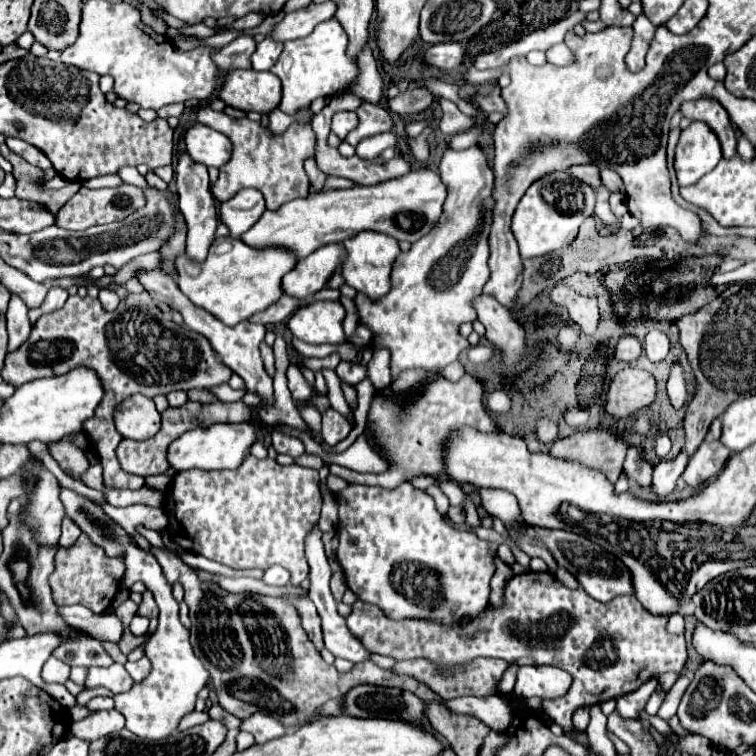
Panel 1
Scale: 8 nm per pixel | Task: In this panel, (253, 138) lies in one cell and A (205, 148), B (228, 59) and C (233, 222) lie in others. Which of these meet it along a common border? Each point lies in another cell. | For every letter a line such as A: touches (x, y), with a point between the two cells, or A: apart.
A: touches (223, 134)
B: apart
C: touches (248, 187)

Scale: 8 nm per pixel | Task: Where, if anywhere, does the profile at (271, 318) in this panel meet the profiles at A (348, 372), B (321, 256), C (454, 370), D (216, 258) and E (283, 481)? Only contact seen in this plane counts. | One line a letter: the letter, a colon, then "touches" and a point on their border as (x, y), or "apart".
A: apart
B: touches (296, 299)
C: apart
D: touches (266, 306)
E: apart

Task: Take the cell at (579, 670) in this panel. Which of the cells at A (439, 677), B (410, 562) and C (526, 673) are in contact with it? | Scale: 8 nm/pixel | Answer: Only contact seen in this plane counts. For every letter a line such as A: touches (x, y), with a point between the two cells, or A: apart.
A: touches (454, 663)
B: touches (419, 617)
C: touches (553, 666)

